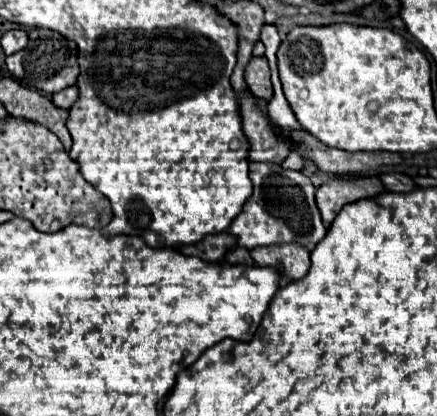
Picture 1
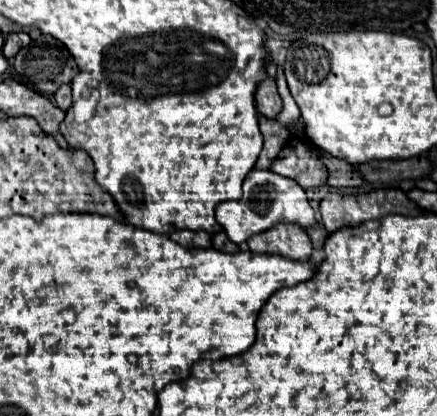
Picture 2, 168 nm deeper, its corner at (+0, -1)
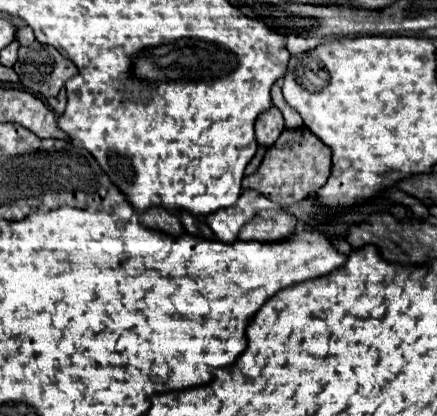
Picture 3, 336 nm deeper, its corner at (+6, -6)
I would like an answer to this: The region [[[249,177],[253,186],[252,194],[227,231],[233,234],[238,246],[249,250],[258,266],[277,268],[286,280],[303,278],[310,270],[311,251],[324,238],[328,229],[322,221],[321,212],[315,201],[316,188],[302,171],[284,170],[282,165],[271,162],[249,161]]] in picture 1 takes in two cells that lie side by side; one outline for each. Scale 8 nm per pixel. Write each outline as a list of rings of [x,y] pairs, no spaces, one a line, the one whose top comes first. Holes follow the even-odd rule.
[[[249,161],[249,177],[252,194],[227,230],[235,237],[237,245],[253,250],[258,246],[297,242],[313,251],[328,226],[322,221],[315,201],[316,188],[310,178],[302,171],[284,170],[282,165],[256,161]]]
[[[297,242],[258,246],[249,252],[258,266],[277,268],[286,280],[299,280],[310,270],[311,251]]]

